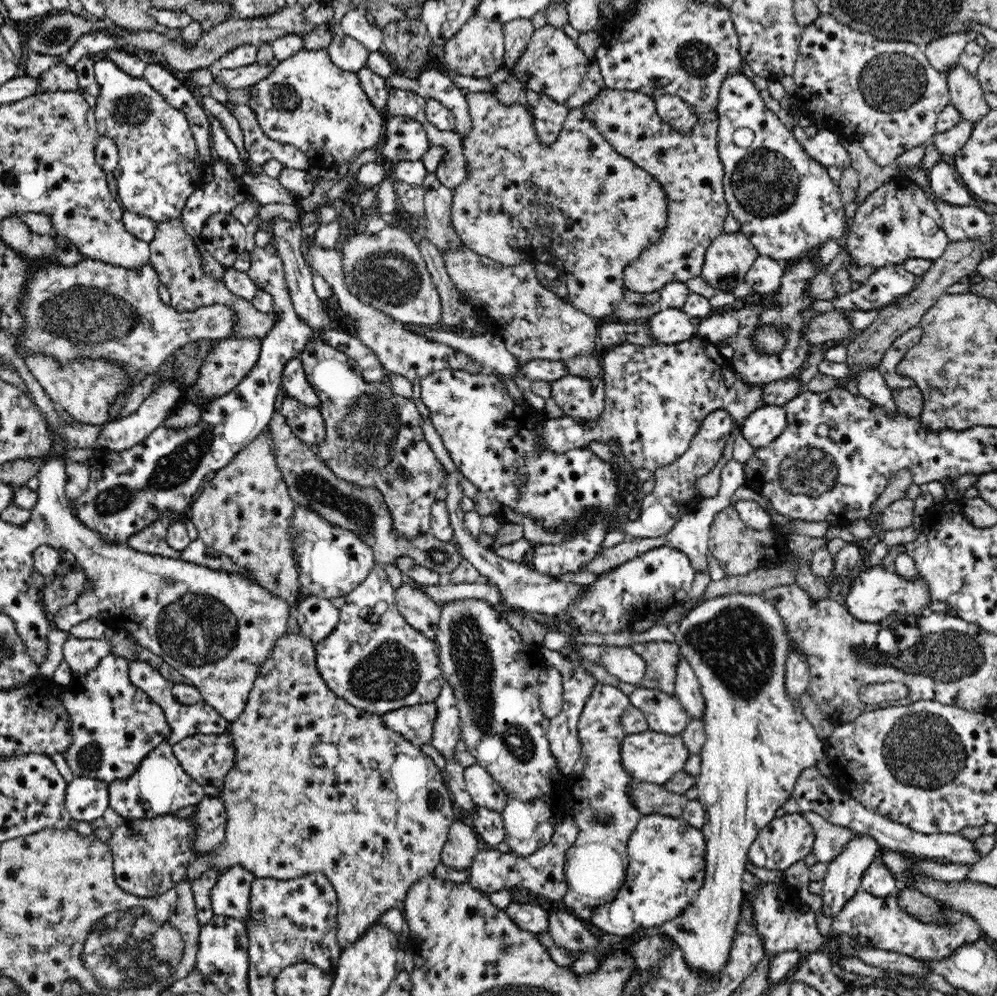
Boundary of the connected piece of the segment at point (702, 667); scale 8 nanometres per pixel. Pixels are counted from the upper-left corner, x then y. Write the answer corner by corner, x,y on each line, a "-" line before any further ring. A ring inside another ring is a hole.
762,593
759,594
726,594
724,596
716,596
710,600
704,600
692,609
685,616
680,626
674,628
676,633
675,642
680,647
680,653
686,656
686,661
692,665
692,669
696,671
698,680
701,684
701,692
705,701
703,711
703,729
705,732
705,741
701,748
701,771
698,774
698,800
704,805
705,822
701,828
705,837
706,852
705,852
705,875
702,886
694,893
692,902
687,904
687,907
680,911
678,916
671,918
664,924
659,924
656,932
668,935
683,954
684,962
688,968
691,968
701,978
720,978
722,970
726,968
728,960
730,960
730,952
732,950
732,942
736,940
738,934
738,927
740,924
740,912
745,894
742,889
742,874
744,874
744,864
748,859
748,851
752,842
756,839
758,832
764,828
771,820
776,817
776,810
786,802
786,799
793,794
794,785
797,781
797,776
804,768
816,765
820,760
826,760
825,743
826,741
818,736
816,727
810,724
802,712
799,702
793,700
786,688
786,660
791,651
791,637
787,632
787,625
778,613
778,608
767,600

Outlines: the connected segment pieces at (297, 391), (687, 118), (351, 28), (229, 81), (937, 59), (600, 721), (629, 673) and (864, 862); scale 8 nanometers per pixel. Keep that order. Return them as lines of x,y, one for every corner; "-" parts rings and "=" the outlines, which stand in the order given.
292,358
284,365
281,388
285,390
286,394
294,396
310,406
317,407
319,405
318,395
312,390
299,358
=
656,96
655,108
657,109
660,119
668,125
674,132
689,134
694,131
698,121
696,114
684,103
684,100
678,96
=
350,9
343,15
340,32
361,42
371,53
383,50
383,32
378,27
370,24
365,15
358,9
=
257,62
250,66
235,69
220,69
214,76
214,82
222,85
227,91
254,87
258,81
264,80
269,76
273,68
269,66
260,66
=
956,32
940,40
932,40
924,49
930,64
942,75
948,75
950,68
959,64
960,54
969,43
966,32
=
594,683
590,696
580,713
577,731
581,744
581,756
572,770
569,797
573,800
573,815
578,825
578,840
566,852
564,874
567,882
567,892
563,898
564,904
575,917
588,919
601,904
614,900
616,893
624,884
627,874
627,846
637,822
642,817
639,810
630,802
628,791
632,782
631,776
624,770
619,758
619,744
626,734
621,725
623,712
631,706
629,696
621,688
606,683
=
587,645
580,648
578,653
606,665
608,672
624,682
638,685
646,674
644,657
638,655
632,646
=
857,834
857,838
854,838
854,840
852,840
848,846
829,863
828,870
821,880
823,884
821,893
822,916
834,919
842,912
844,906
852,900
852,896
861,888
861,880
864,876
864,872
866,872
866,868
874,862
880,852
880,846
872,837

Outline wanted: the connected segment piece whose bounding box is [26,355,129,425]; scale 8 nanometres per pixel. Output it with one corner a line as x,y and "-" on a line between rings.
29,357
26,364
32,374
38,379
51,398
57,404
67,410
80,423
106,424
107,408
115,399
115,396
125,387
127,380
119,366
108,361
76,360
74,364
68,364
60,368
52,357

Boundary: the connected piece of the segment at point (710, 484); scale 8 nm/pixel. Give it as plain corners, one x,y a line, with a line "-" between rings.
736,419
732,421
730,436
728,437
726,447
723,448
724,454
716,461
716,464
711,468
710,472
704,476
693,480
693,488
695,488
703,498
713,497
718,494
720,486
720,475
724,465
732,459
732,448
736,436
741,434
741,426
736,423

